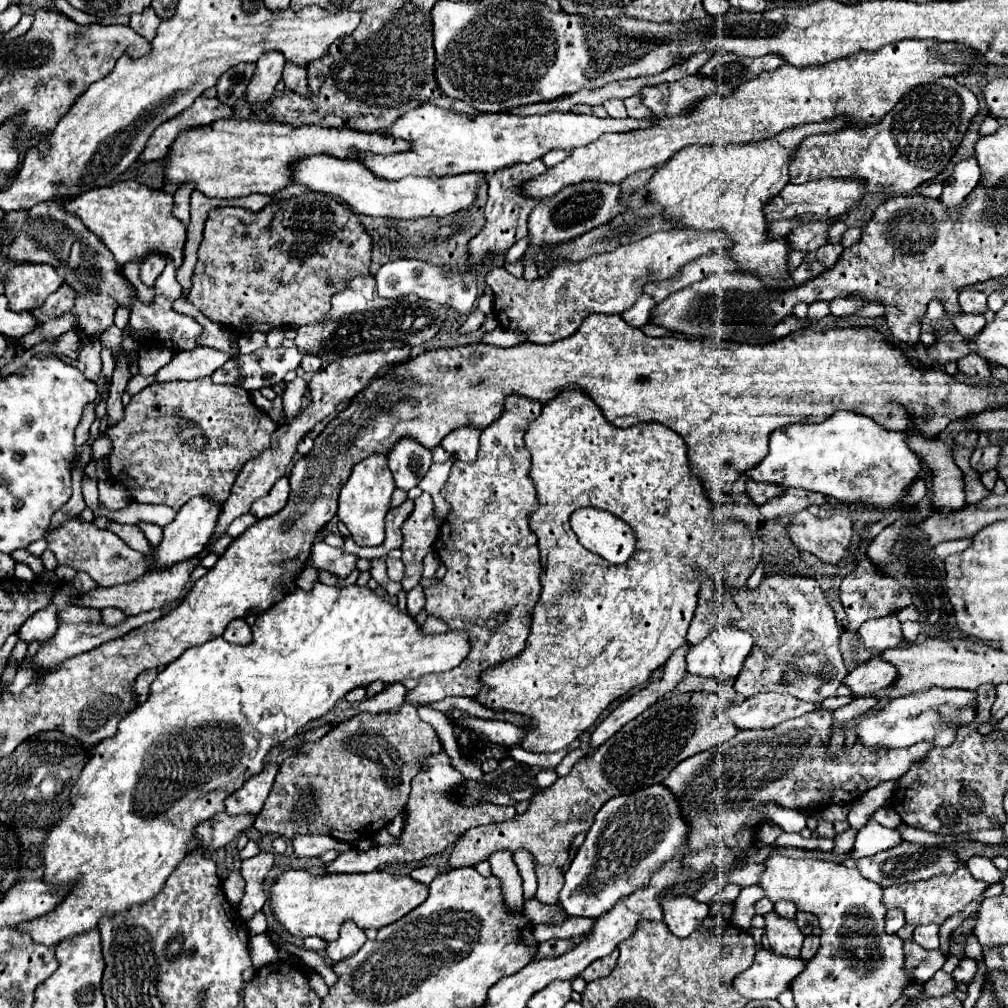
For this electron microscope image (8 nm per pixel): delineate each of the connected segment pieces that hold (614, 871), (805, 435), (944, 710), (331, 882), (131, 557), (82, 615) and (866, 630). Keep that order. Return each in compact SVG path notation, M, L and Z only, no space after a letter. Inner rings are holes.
M658 783L658 785L650 785L650 787L646 787L646 789L640 789L640 791L632 793L630 797L628 797L628 795L612 797L612 799L610 799L610 801L606 801L606 803L602 805L602 809L596 813L596 821L594 821L594 825L590 827L590 831L586 833L586 841L580 845L580 849L576 851L574 861L570 863L570 869L564 873L564 887L562 887L562 891L560 891L560 905L566 909L566 913L568 913L568 915L600 917L600 915L608 913L608 911L610 911L610 909L612 909L612 907L614 907L620 899L624 899L622 895L630 895L630 893L624 893L628 887L634 887L634 885L636 885L636 881L638 881L638 889L646 887L646 885L650 883L652 875L654 875L654 873L658 873L666 861L674 859L674 857L676 857L676 853L678 853L680 849L688 849L688 835L690 835L690 823L684 819L684 815L682 815L682 811L680 811L680 803L678 803L676 795L674 795L674 793L672 793L666 785L662 785L662 783ZM638 821L640 821L640 835L638 835L638 833L632 833L632 825L638 825Z
M836 411L820 425L796 423L772 431L770 453L746 475L760 483L816 491L842 503L862 503L876 515L884 515L898 503L898 495L920 479L922 459L908 447L906 433L886 431L858 413Z
M930 687L928 691L916 691L902 695L898 699L892 699L882 709L870 709L866 713L860 713L856 719L846 721L842 725L832 725L830 735L842 733L844 737L852 731L856 739L870 751L880 749L898 749L898 747L910 747L918 741L930 741L936 747L946 747L956 739L956 731L962 725L970 725L976 719L976 693L964 691L964 689L942 689L942 687Z
M286 871L270 887L270 907L276 921L294 937L320 937L324 941L338 939L340 923L344 919L356 921L362 929L380 929L402 919L428 897L428 887L408 879L406 875L392 875L388 871L356 873L356 875L314 875L310 871Z
M74 515L66 519L60 527L48 529L44 533L48 549L56 555L60 565L68 565L74 571L88 573L100 587L112 587L118 583L128 583L132 579L138 579L144 575L144 567L140 567L140 553L130 549L116 533L108 529L98 529L92 521L80 519L80 515Z
M72 605L57 614L59 623L93 623L102 624L100 610Z
M888 615L884 619L872 619L860 627L858 637L866 645L866 649L876 651L880 655L900 643L900 621L894 615Z

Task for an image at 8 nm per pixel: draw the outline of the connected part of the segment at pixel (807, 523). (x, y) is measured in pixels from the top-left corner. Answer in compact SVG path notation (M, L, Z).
M806 509L794 513L794 519L786 525L790 541L806 553L816 555L824 563L838 563L848 557L848 545L852 539L852 521L842 515L820 519Z

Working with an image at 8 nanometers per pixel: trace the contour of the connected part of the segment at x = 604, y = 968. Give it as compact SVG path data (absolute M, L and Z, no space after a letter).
M612 951L612 953L606 955L604 959L592 961L592 963L580 973L580 977L586 979L586 981L594 981L594 979L600 979L600 977L606 977L606 975L610 975L612 969L616 967L616 959L618 959L618 951Z

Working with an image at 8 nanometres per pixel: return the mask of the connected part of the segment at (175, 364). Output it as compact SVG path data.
M234 343L230 353L212 349L212 347L196 347L196 351L180 351L180 355L174 355L168 365L156 371L154 381L166 383L166 381L194 381L212 375L218 367L222 367L230 357L238 353L238 345Z

